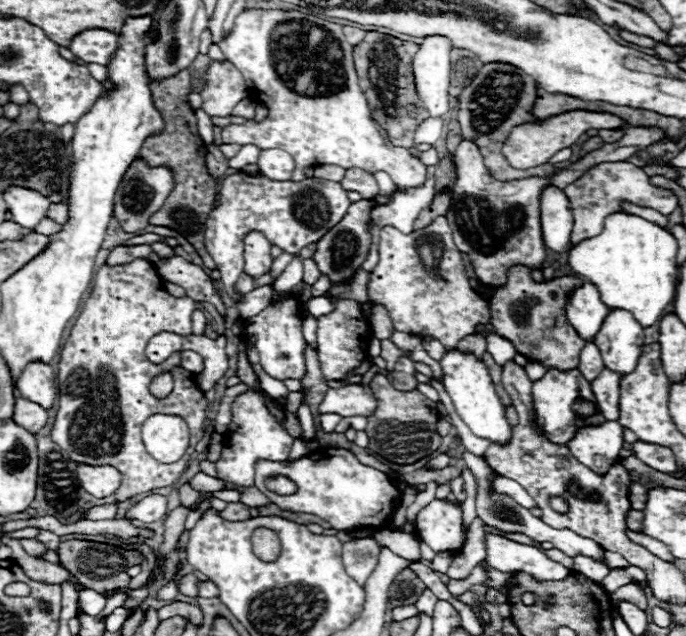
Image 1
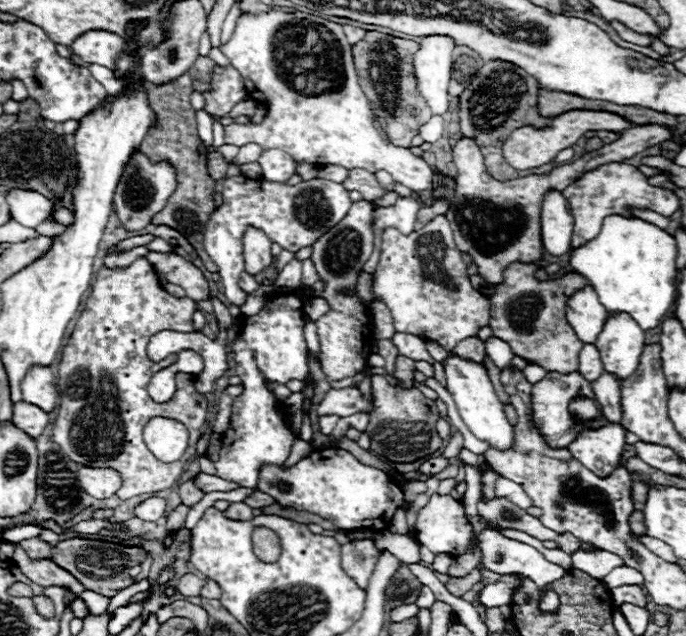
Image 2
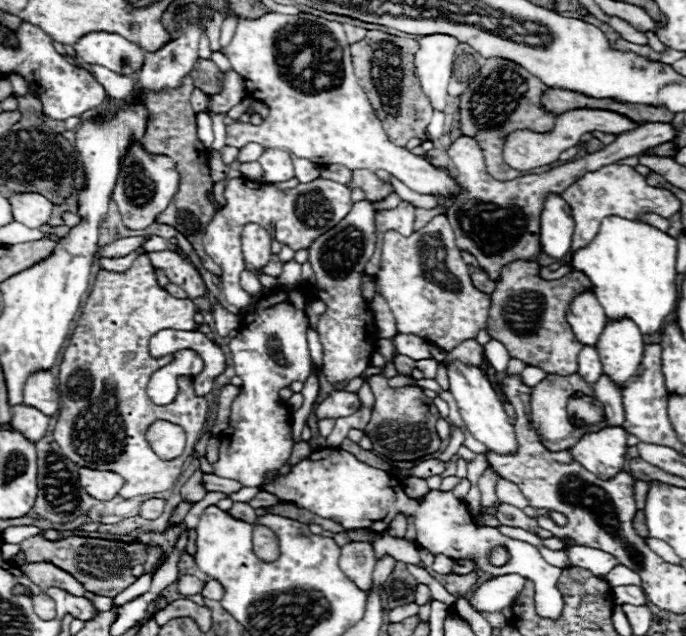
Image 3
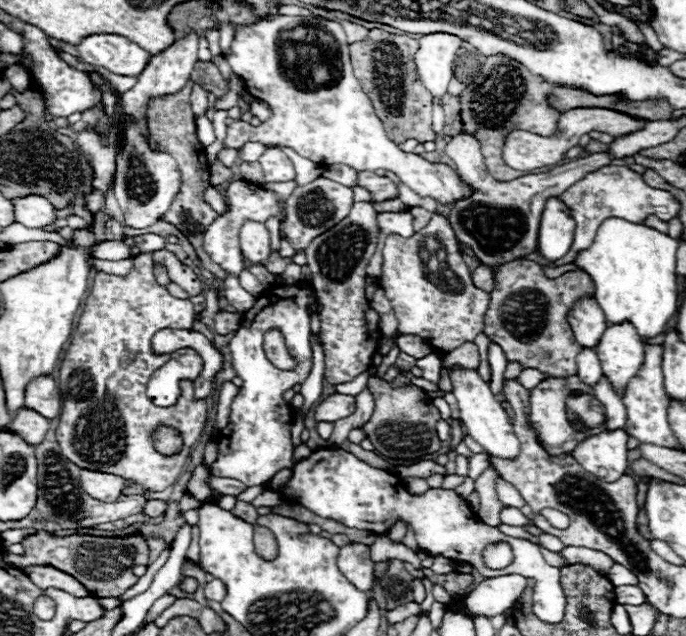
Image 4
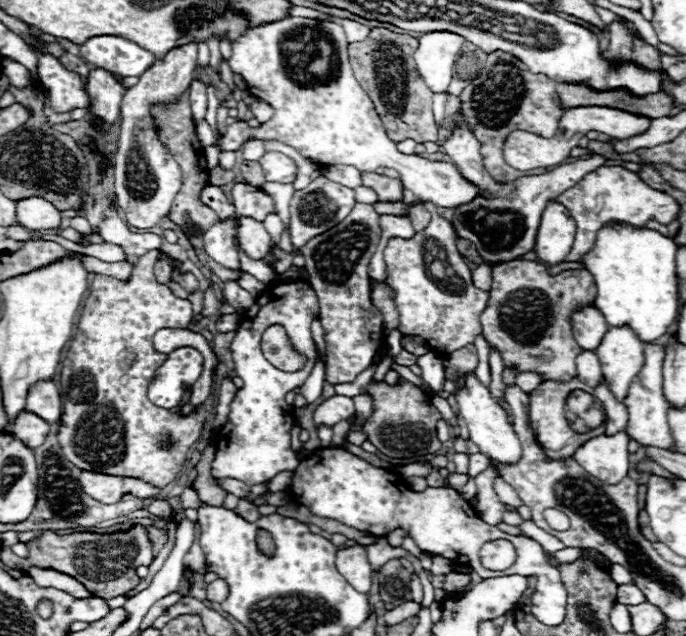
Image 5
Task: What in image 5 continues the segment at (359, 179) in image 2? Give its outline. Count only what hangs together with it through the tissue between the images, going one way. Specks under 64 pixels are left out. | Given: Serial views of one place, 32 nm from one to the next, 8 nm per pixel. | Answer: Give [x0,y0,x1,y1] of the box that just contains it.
[362,172,402,202]

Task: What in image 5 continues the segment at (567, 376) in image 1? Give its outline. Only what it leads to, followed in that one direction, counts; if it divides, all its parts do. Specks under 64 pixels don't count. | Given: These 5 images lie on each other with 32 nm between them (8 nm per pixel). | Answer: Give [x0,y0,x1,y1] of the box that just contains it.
[530,378,592,460]

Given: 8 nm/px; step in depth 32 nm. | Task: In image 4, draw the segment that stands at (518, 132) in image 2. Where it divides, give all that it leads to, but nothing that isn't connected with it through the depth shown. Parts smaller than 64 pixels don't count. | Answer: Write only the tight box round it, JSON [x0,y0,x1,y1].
[504,108,646,172]

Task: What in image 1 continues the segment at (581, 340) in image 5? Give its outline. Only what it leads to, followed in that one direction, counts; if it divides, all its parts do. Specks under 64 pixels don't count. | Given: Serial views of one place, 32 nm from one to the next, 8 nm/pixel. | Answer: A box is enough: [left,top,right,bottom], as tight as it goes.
[566,280,608,342]

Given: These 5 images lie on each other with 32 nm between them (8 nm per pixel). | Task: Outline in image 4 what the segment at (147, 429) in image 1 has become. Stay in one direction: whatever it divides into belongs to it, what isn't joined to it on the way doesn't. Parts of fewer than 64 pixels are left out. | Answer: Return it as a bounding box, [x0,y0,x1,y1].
[154,426,182,456]

